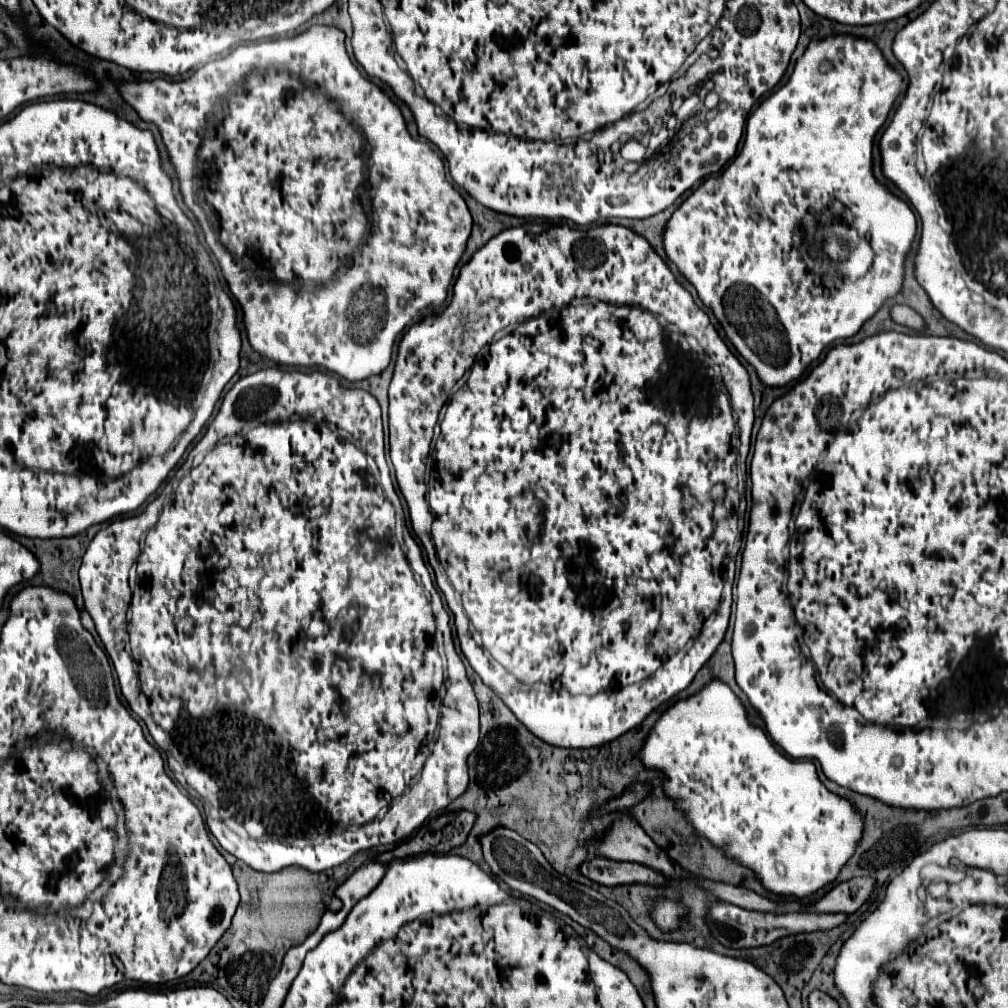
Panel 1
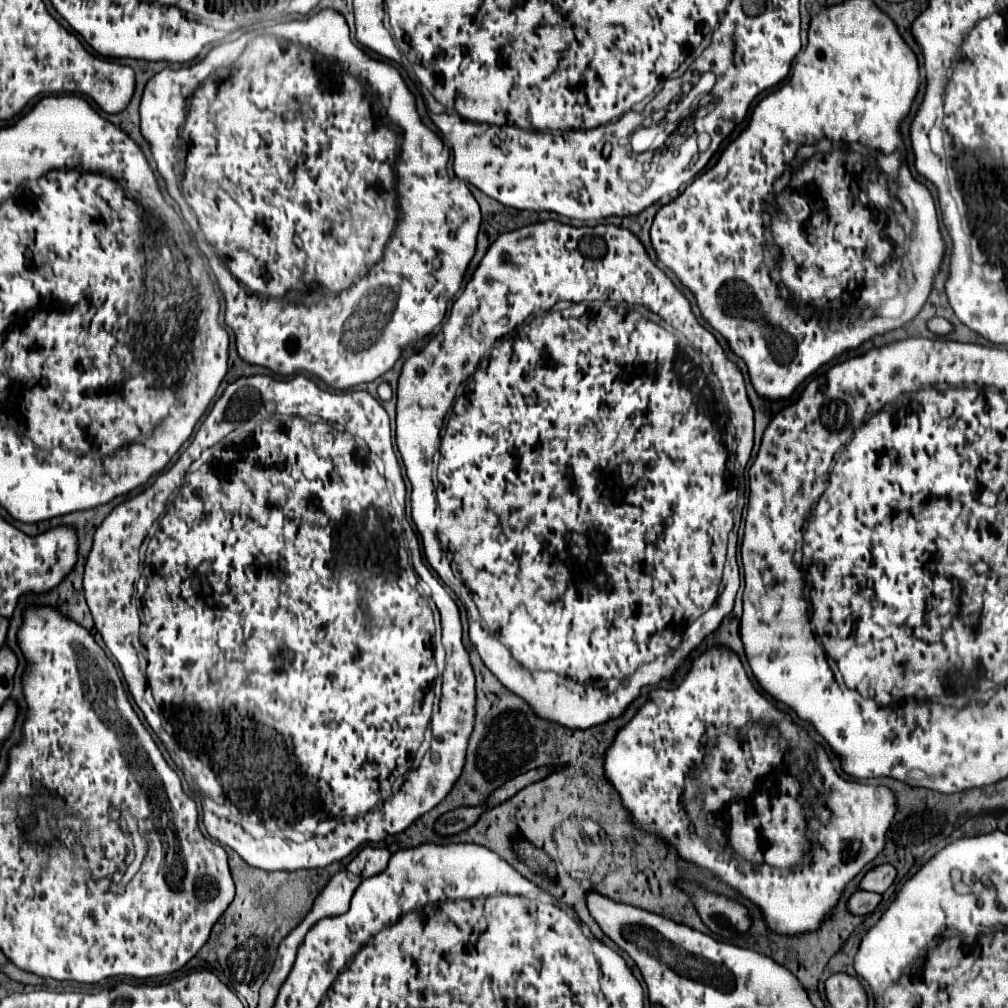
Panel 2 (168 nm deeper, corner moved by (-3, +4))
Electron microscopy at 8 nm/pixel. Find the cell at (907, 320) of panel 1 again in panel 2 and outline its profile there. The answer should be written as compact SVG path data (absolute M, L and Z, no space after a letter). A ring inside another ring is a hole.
M932 317L932 319L926 323L926 327L928 327L932 333L936 333L936 335L948 335L948 333L952 331L952 325L950 325L946 319L942 319L942 317Z

